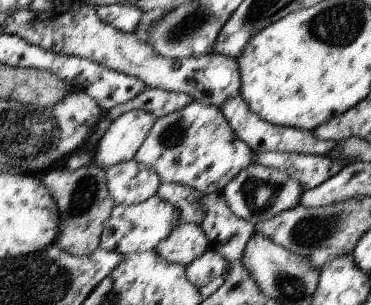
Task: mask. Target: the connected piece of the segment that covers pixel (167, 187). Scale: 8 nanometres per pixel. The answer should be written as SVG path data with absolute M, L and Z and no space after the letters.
M161 182L157 196L168 201L178 211L178 223L192 223L201 225L206 216L206 209L199 203L204 196L185 184Z

